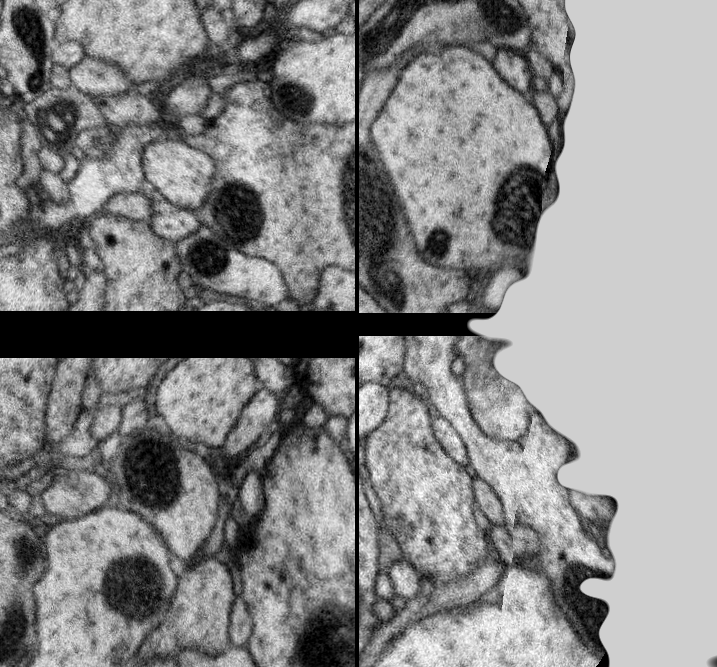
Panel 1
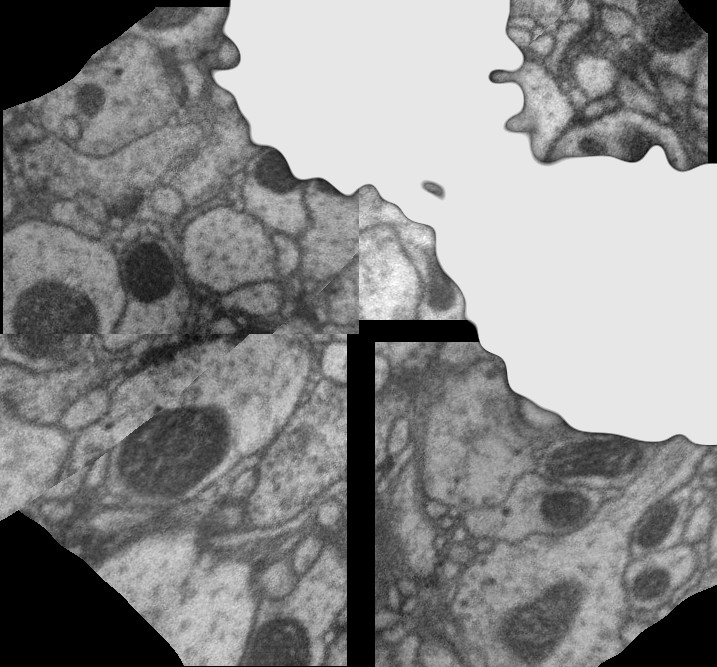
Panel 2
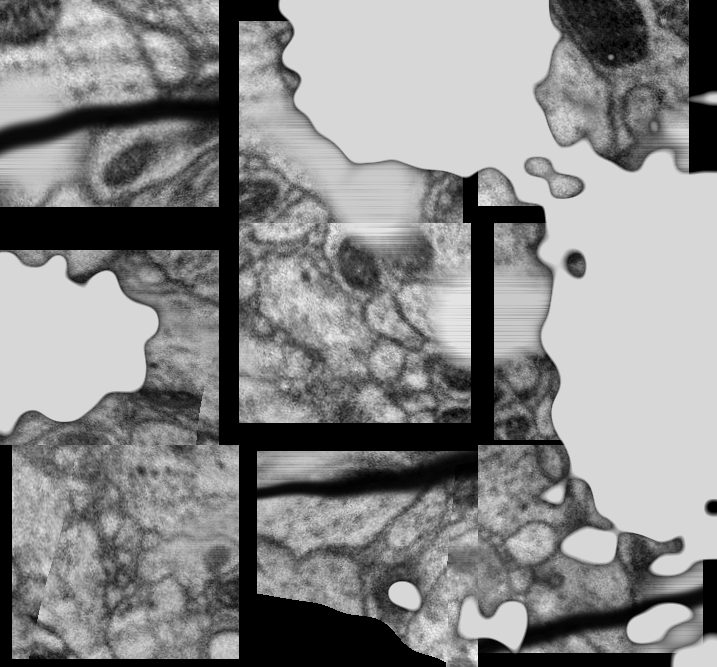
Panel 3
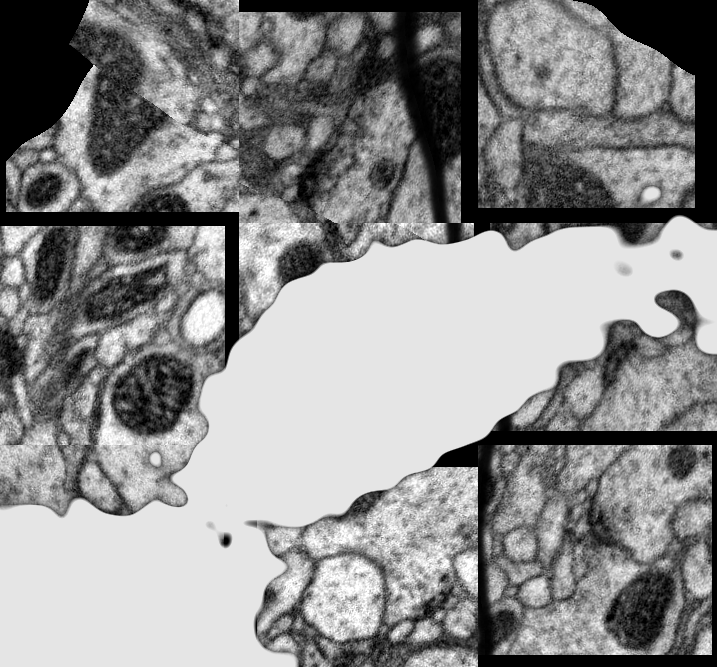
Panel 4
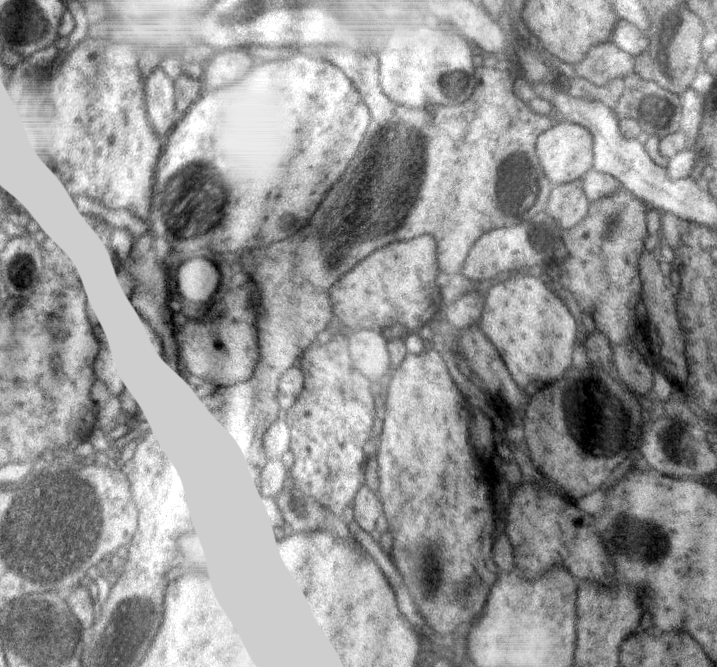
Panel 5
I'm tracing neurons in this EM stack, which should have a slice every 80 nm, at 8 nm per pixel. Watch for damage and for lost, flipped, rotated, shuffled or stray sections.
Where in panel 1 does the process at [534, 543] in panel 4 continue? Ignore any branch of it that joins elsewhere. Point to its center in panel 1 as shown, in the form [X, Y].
[135, 206]

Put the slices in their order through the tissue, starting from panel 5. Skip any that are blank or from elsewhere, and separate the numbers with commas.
5, 1, 3, 2, 4

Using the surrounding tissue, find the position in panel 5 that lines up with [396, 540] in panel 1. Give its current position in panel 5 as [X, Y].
[364, 481]

